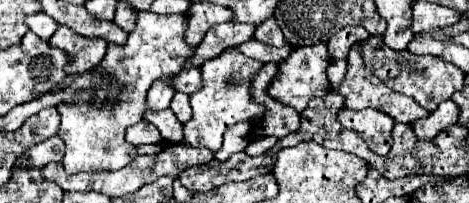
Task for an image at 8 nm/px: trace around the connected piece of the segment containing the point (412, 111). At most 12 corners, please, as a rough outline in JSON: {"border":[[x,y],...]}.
{"border":[[360,44],[336,88],[346,108],[376,108],[410,124],[430,112],[364,70]]}

